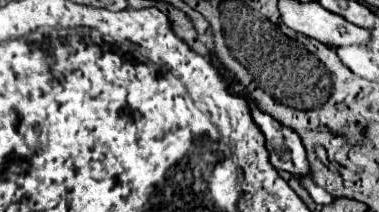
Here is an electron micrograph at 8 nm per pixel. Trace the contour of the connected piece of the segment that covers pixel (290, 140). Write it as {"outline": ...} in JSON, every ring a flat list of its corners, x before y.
{"outline":[[253,108,251,112,253,112,253,120,261,128,261,132,265,134,269,162,277,170,287,170,293,176,309,174,305,148,303,148,299,136,291,128,273,120,269,114,261,112,259,108]]}

